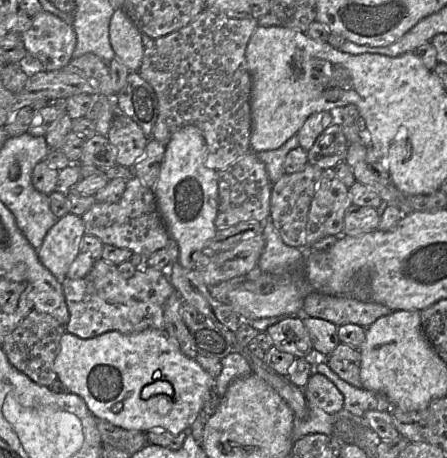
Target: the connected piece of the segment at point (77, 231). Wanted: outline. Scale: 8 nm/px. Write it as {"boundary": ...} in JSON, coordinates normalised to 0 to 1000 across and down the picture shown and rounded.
{"boundary":[[[150,465],[103,509],[83,559],[94,579],[136,618],[150,592],[179,552],[179,533],[190,513],[181,472]]]}

